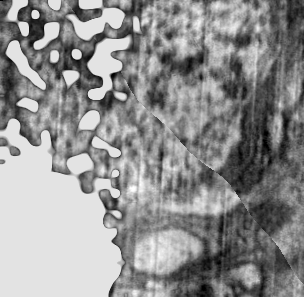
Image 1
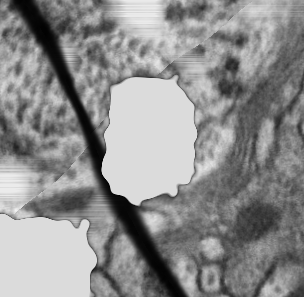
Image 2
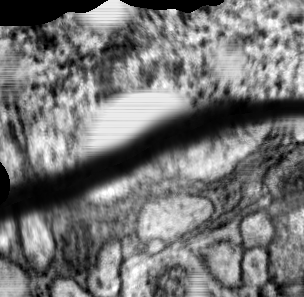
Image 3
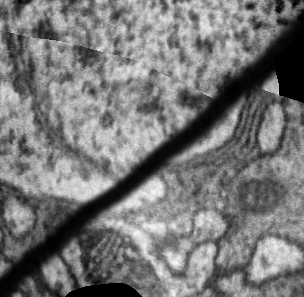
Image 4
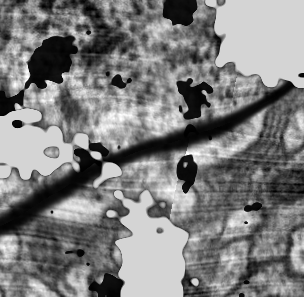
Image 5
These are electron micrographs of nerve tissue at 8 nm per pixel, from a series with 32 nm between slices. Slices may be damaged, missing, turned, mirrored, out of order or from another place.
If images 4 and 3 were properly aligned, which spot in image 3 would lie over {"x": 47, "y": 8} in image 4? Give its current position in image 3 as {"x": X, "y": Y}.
{"x": 82, "y": 95}

